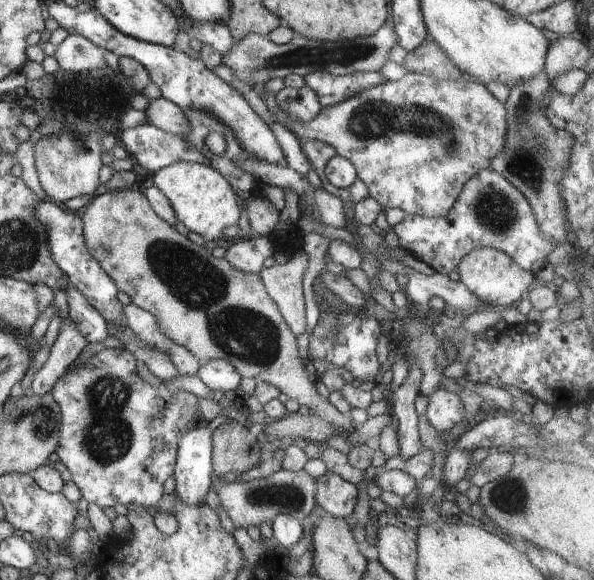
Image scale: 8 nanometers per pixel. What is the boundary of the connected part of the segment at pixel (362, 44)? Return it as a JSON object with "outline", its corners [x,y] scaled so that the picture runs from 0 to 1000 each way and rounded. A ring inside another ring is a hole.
{"outline":[[[655,40],[621,64],[574,67],[564,72],[540,72],[500,62],[493,64],[487,74],[463,78],[448,62],[423,57],[409,64],[406,71],[396,69],[396,78],[389,78],[389,91],[374,95],[372,112],[386,116],[399,136],[428,152],[433,145],[439,147],[466,133],[480,138],[480,133],[488,128],[513,134],[530,122],[545,122],[564,131],[601,124],[635,124],[648,109],[658,105],[657,86],[667,74],[672,76],[670,67],[665,50]]]}

